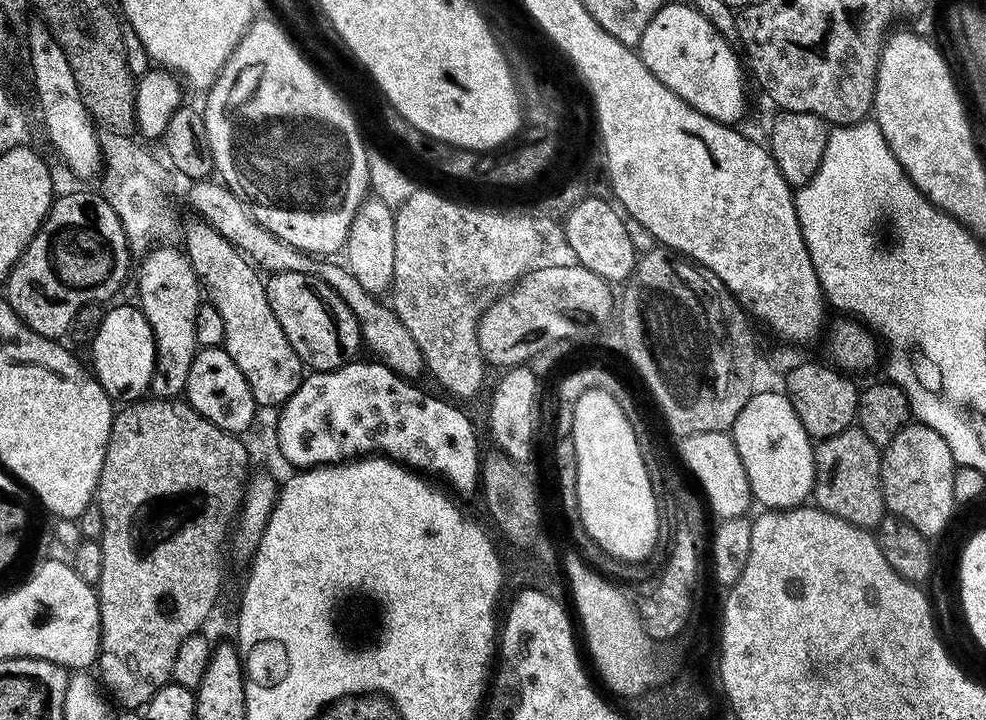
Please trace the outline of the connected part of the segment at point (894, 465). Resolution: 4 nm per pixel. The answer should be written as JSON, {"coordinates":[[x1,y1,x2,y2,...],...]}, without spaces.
{"coordinates":[[909,422,883,449,880,458,880,485,884,491,885,509,897,520,914,526,914,530,923,536,935,538,951,522,952,508,957,507,954,498,954,474,957,467,955,458,950,454,950,446,946,446,946,438,942,438,942,434,919,422]]}

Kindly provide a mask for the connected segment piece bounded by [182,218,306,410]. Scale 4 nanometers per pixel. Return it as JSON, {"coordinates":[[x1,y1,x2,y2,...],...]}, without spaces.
{"coordinates":[[192,218,185,228,183,225,182,236,183,232,182,248,194,270,196,279,200,281,201,289,206,293,210,303,216,307,218,314,222,314,222,322,226,326,226,338,222,347,228,351,230,358,234,358,234,366,238,366,238,370,242,370,257,405,261,409,279,409,296,393,298,386,304,381,306,366,298,358,294,346,290,346,282,326,278,326,278,318,274,318,274,310,270,310,268,289,261,273,248,257,239,252,226,238,222,238,222,234,218,234,214,230,214,226,210,226,205,220]]}

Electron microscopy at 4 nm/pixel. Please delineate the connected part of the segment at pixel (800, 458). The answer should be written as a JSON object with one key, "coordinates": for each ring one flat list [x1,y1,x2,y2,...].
{"coordinates":[[783,391,753,394,733,422,730,435,742,458,752,499,768,510,799,508,814,486,814,441]]}

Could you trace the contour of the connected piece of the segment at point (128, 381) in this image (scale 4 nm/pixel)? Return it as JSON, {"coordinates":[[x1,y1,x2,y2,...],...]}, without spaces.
{"coordinates":[[120,304,117,308,108,308,104,314,104,321,98,330,96,337,90,345,92,351,92,364,94,375,100,381,100,385,106,390,106,394,116,402,135,402,145,395,152,387,152,375,158,367,158,353,156,339,150,330,150,322,146,322,144,313,139,307,128,304]]}

